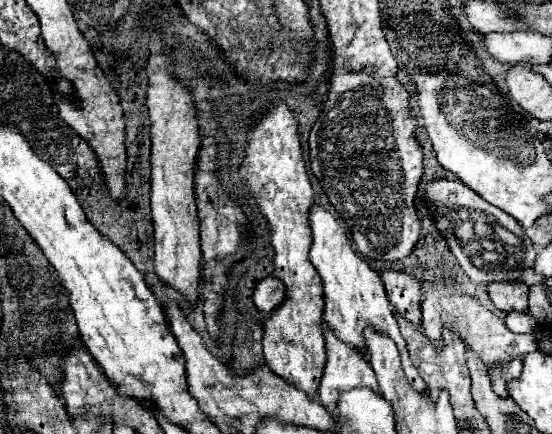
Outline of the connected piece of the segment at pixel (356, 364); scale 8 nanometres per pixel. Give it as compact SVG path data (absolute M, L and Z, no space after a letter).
M328 326L324 328L324 340L328 360L318 388L318 398L328 408L330 414L334 414L334 404L338 402L338 396L350 388L368 386L380 392L376 374L370 368L366 354L362 354L362 350L342 342Z

